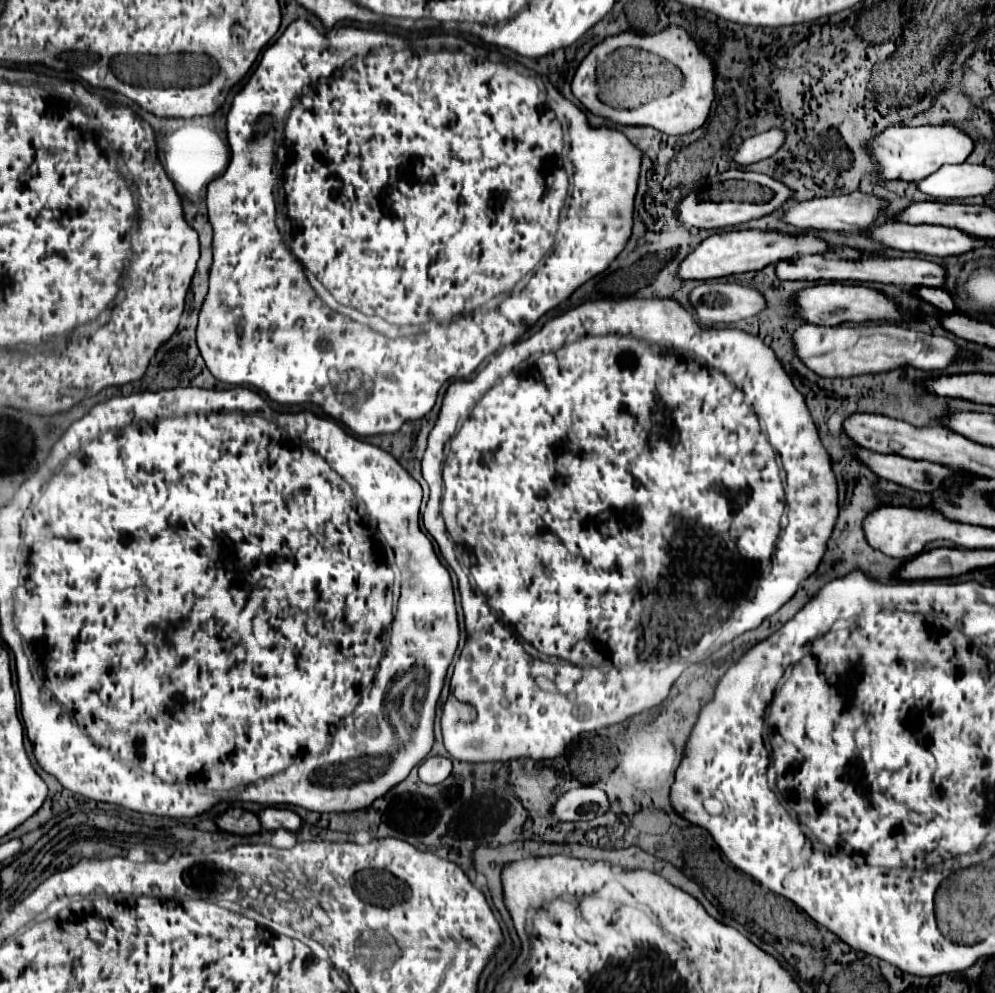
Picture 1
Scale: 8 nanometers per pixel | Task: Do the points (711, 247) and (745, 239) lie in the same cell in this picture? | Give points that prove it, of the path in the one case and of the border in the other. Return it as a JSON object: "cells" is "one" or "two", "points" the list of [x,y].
{"cells":"one","points":[[731,251]]}

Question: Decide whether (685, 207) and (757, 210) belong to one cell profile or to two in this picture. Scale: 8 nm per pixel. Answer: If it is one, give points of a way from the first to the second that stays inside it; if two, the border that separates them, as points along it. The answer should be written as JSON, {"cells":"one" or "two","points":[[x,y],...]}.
{"cells":"one","points":[[688,210]]}

